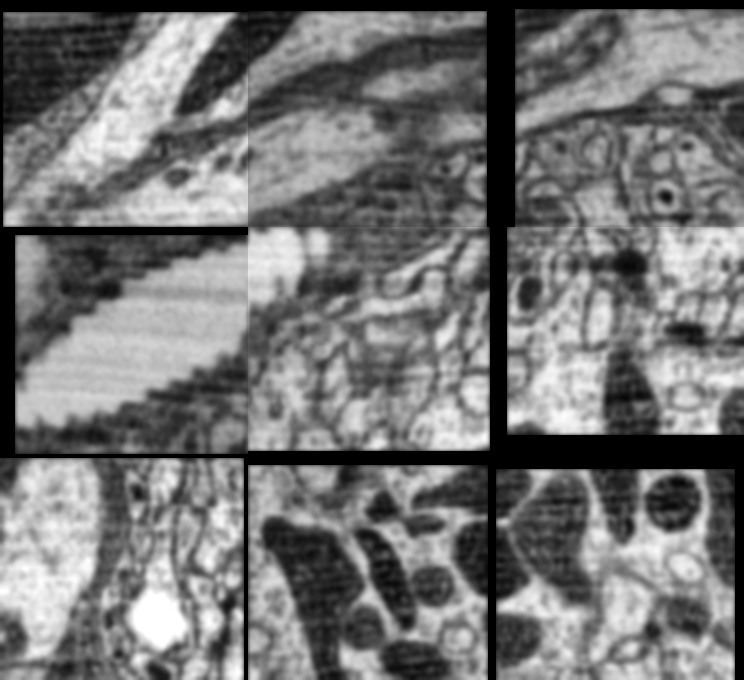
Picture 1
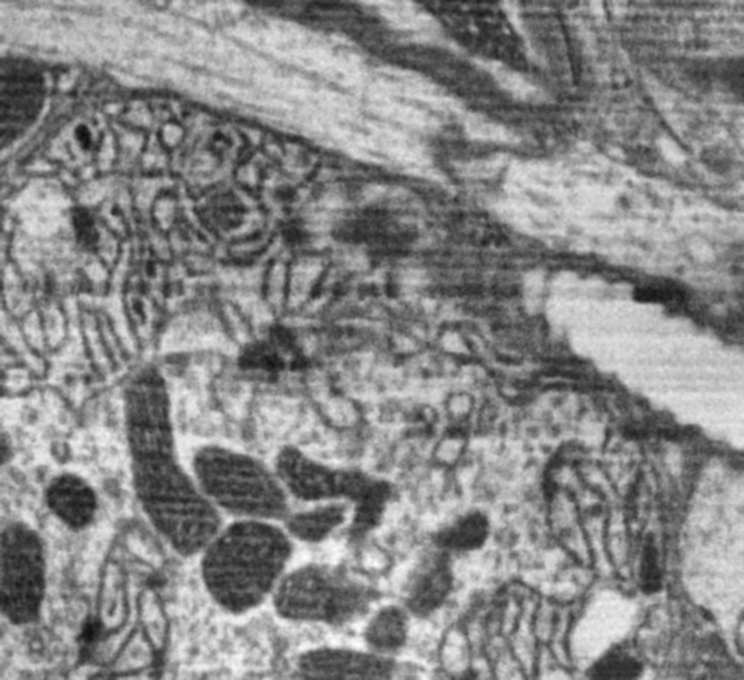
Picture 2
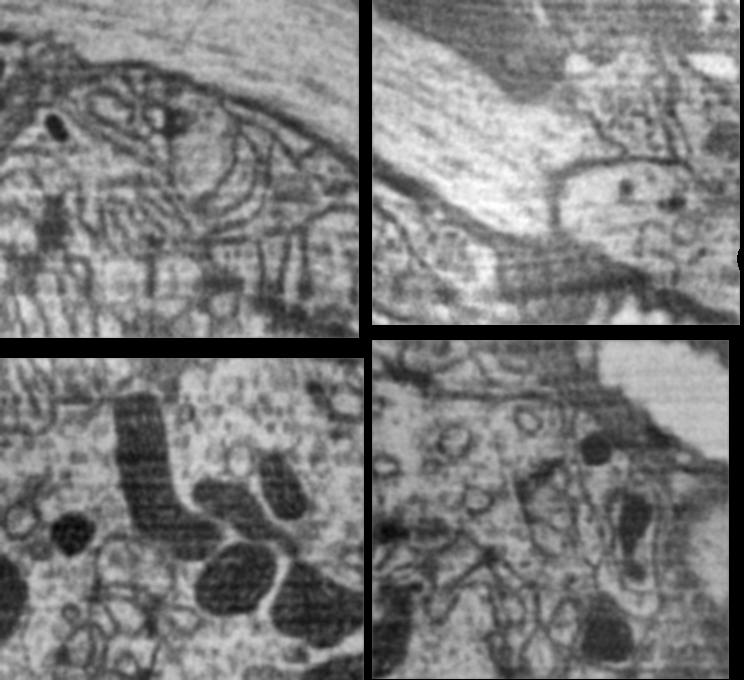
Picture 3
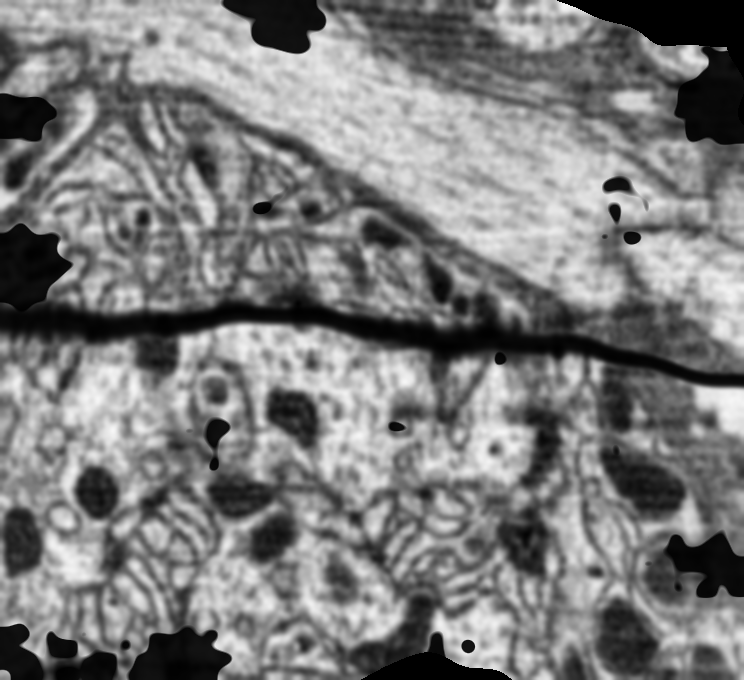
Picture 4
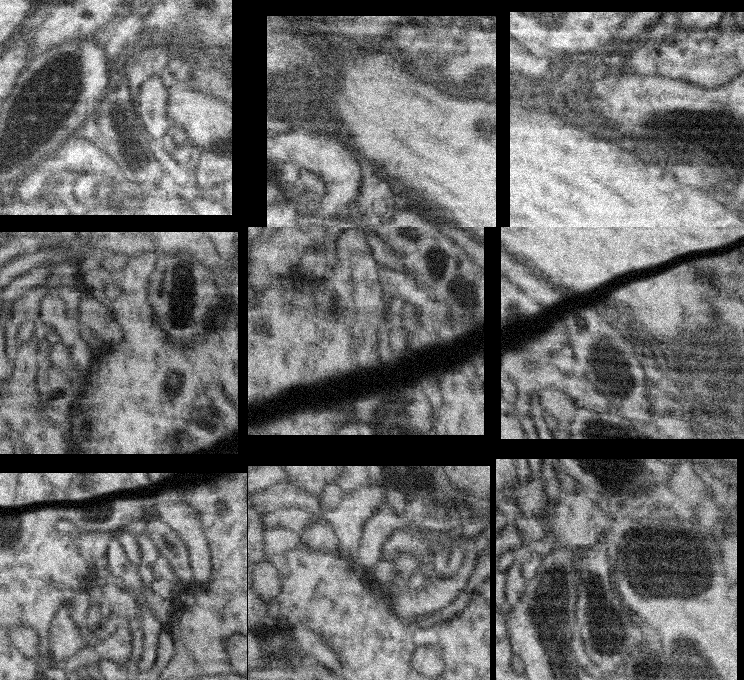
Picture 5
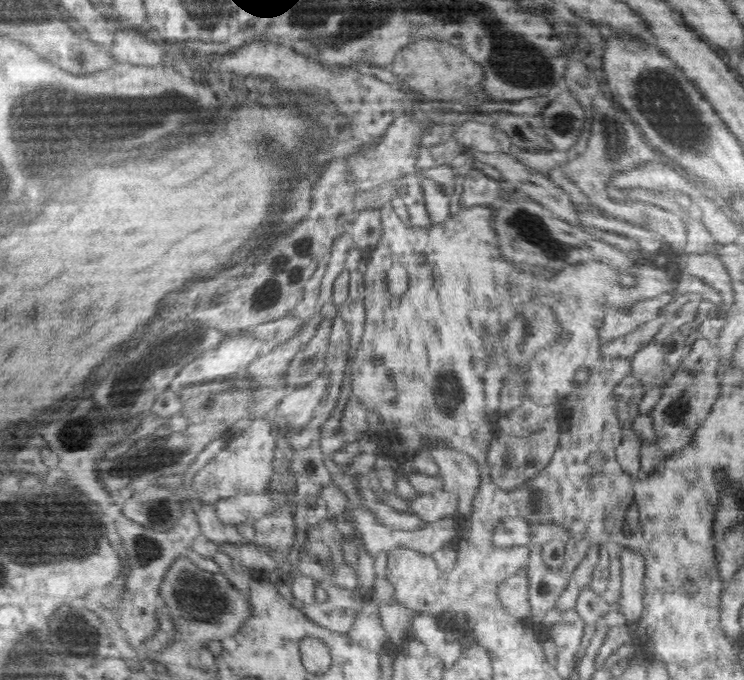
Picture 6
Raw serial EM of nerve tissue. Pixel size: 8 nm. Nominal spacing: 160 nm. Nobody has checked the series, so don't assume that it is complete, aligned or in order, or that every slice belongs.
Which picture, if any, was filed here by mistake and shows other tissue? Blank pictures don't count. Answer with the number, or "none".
none

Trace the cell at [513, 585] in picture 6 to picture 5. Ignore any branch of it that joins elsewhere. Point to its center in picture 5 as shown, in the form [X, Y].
[179, 517]

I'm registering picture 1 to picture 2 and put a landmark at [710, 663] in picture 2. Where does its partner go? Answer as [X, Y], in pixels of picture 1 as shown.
[57, 666]

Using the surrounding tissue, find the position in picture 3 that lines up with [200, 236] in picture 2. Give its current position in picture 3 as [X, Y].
[182, 224]

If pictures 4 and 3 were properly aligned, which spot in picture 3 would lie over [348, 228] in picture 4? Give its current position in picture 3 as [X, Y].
[338, 202]

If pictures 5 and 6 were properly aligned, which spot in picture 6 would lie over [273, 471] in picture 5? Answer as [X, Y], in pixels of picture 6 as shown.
[454, 496]

